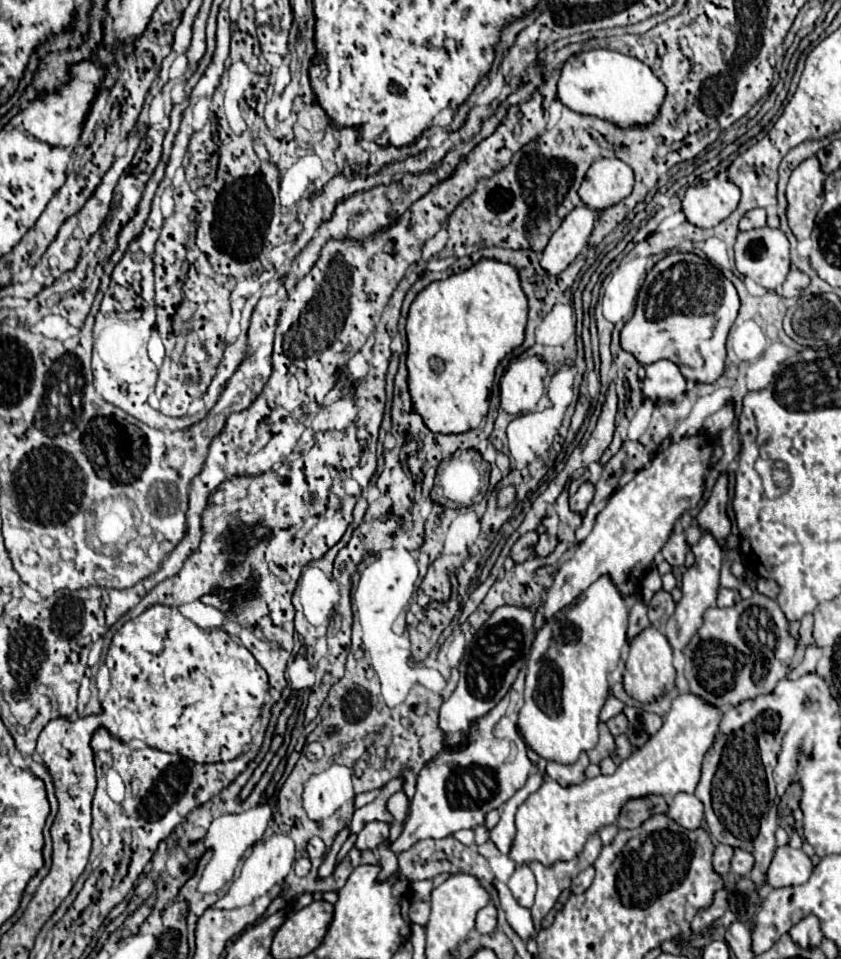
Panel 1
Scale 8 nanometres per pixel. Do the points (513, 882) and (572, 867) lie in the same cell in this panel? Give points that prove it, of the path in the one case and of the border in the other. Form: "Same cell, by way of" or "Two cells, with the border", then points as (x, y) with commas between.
Two cells, with the border (529, 865), (529, 868), (533, 871), (534, 877), (536, 878), (536, 894), (534, 904), (533, 906), (531, 906), (530, 909)

